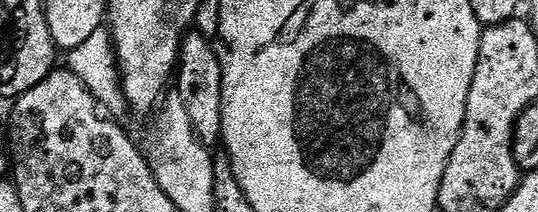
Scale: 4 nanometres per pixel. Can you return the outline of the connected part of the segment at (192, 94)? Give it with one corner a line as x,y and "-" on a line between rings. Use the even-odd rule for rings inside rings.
189,31
184,34
180,43
180,56
174,74
174,89
182,99
182,107
186,107
186,115
190,115
190,123
194,127
198,140
209,147
221,144
222,131
222,63
221,54
212,50
213,42
197,33

